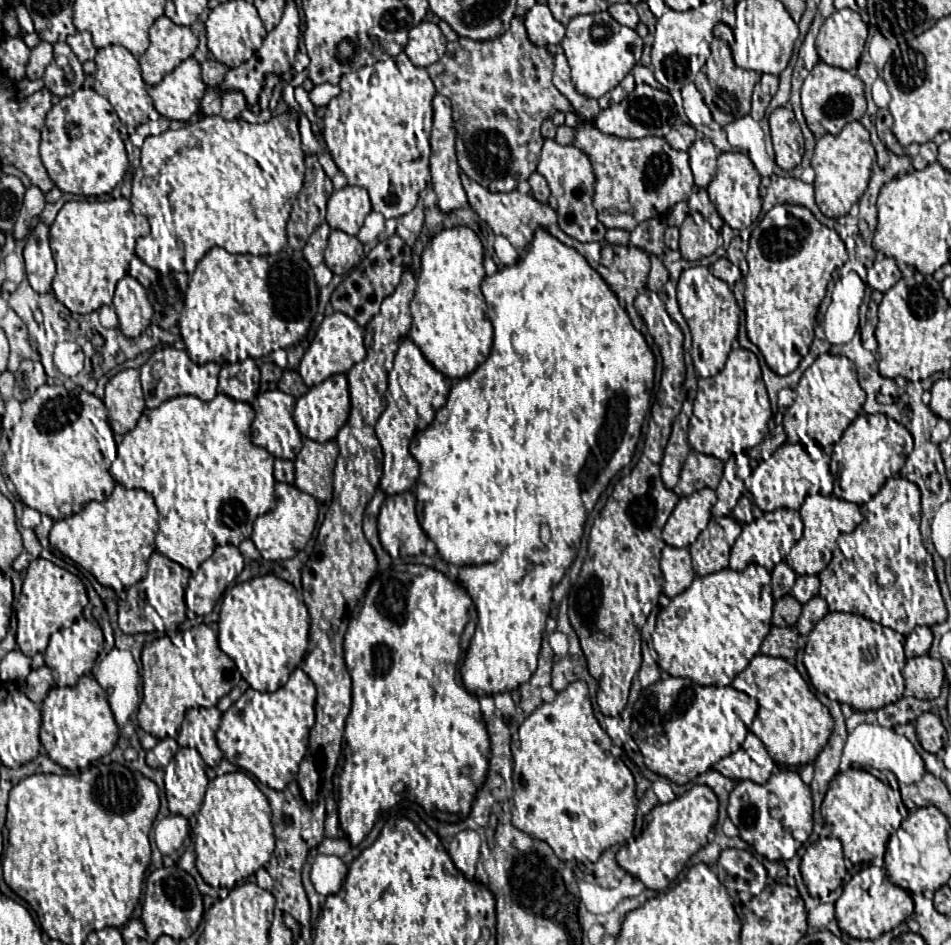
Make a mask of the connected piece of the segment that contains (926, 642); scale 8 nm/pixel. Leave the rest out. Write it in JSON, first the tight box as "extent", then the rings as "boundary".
{"extent":[905,626,933,658],"boundary":[[[917,626],[905,642],[905,656],[915,658],[921,654],[927,654],[933,642],[933,632],[928,626]]]}

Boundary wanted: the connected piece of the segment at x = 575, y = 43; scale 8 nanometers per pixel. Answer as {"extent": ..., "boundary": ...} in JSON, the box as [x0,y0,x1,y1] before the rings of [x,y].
{"extent":[561,12,643,98],"boundary":[[[597,12],[571,18],[561,48],[567,56],[571,80],[577,92],[589,98],[601,98],[611,88],[615,88],[639,62],[637,50],[643,52],[643,40],[635,30],[619,24],[609,12]]]}

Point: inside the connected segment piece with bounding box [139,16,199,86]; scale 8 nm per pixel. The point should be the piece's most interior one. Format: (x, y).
(170, 44)

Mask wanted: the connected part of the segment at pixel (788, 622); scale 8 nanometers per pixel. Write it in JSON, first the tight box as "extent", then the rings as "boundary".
{"extent":[773,596,801,626],"boundary":[[[783,596],[773,606],[773,624],[775,626],[795,626],[801,614],[801,604],[793,596]]]}

